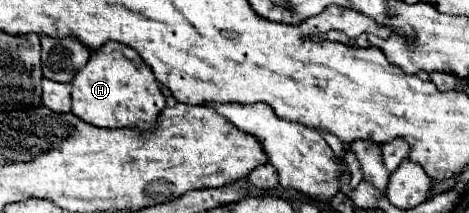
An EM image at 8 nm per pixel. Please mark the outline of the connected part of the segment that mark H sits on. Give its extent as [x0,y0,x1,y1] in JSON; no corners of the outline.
[71,41,165,127]

